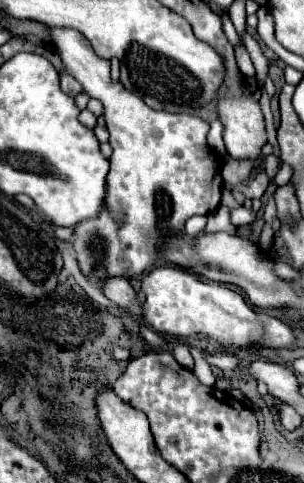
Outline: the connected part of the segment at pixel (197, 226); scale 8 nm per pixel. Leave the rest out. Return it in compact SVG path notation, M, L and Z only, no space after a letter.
M193 216L185 223L185 233L190 239L195 239L207 224L207 216Z

